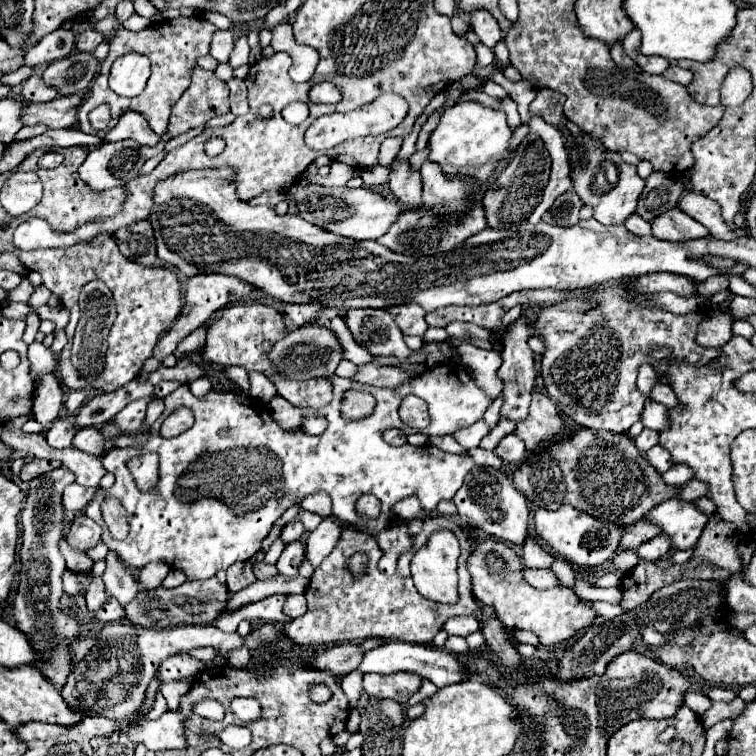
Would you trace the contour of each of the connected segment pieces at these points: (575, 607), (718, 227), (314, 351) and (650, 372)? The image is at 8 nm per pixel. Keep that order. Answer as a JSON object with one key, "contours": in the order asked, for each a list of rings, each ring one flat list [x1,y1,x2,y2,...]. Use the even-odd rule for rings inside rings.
{"contours":[[[485,540,481,542,473,552,471,552,471,560,469,560,469,568,471,568,471,584,473,584,473,596,487,604,493,606,497,612,500,621,510,630,529,630,533,634,537,634,539,642,543,646,553,646,561,640,571,638,575,632,579,632,581,628,589,626,591,620,595,618,595,612,591,608,587,608,583,602,579,602,579,598,575,596,575,592,567,586,555,586,551,590,537,590,533,586,529,586,523,578,523,564,519,560,519,554,509,548,505,542,501,540],[493,550,497,554,501,554,507,562,509,568,499,574,493,576,487,572,485,568,485,554]],[[687,192,677,206,679,206,685,214,689,214,689,216,695,218,697,222,701,222,705,228,709,228,709,232,711,232,715,238,719,238,719,240,733,240,733,238,737,238,737,234,741,234,741,230,729,230,729,228,725,226,717,202,713,202,713,200,707,198,705,194]],[[303,326,297,328,293,334,279,340,269,352,269,362,287,380,307,380,307,378,327,378,335,372,339,360,341,360,341,346,337,338,333,338,333,332,317,326]],[[641,366,641,368,639,368,639,378,637,378,637,388,639,388,639,392,641,392,645,398,649,398,649,394,651,394,651,390,653,390,655,384,657,384,657,374,655,374,655,370,653,370,651,366]]]}

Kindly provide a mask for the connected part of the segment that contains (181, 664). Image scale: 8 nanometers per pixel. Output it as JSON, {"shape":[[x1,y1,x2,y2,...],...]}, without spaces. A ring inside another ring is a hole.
{"shape":[[177,654,173,658,167,658,161,664,161,668,157,672,157,678,159,678,161,684,173,682,173,680,193,680,203,670,205,670,205,666,197,660,193,660,189,654]]}

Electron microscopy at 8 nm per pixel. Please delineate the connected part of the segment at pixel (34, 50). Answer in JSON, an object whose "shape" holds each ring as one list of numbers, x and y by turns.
{"shape":[[59,28,41,38,41,42,37,42,35,46,31,46,23,58,23,64,31,68,37,68,41,64,47,66,55,60,69,56,71,50,73,50,73,30]]}

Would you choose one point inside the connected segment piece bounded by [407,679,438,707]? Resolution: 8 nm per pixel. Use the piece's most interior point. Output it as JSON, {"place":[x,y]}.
{"place":[427,689]}

